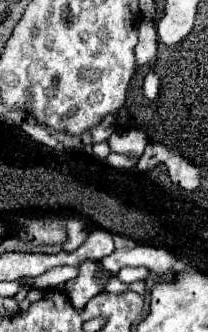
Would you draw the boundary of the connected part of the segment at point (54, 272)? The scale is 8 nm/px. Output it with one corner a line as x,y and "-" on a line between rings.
58,266
58,268
52,268
52,270
48,270
46,274
42,274
42,276
38,276
38,278
30,278
28,284
36,286
36,288
60,286
60,284
64,284
66,280
70,280
70,276
74,278
76,272
78,272
78,270
72,268
72,266

